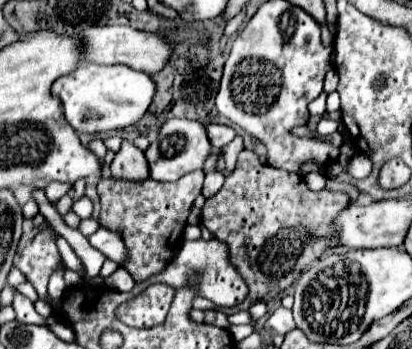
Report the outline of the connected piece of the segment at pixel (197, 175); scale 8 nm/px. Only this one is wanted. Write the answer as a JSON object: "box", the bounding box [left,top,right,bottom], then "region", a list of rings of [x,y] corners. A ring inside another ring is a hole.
{"box":[98,170,202,280],"region":[[[202,170],[190,172],[176,182],[156,182],[152,178],[146,182],[116,182],[114,178],[98,182],[98,194],[102,196],[102,228],[122,236],[128,250],[124,268],[134,280],[146,280],[152,274],[162,272],[180,250],[186,218],[194,198],[202,190],[202,182]]]}

